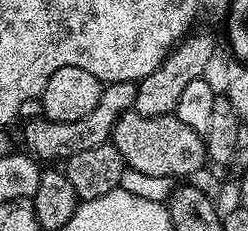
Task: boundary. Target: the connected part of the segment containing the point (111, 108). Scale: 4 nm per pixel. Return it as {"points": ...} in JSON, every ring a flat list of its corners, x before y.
{"points":[[111,83,102,90,99,97,99,105,87,113,87,117,79,117,74,123,53,123,50,119,36,117,25,127,24,150,38,161,45,159,58,159,64,161,75,153,83,153,83,149,95,149,95,145,103,145,110,142,113,127,117,124,117,118,124,111,130,110,135,101,137,83]]}

